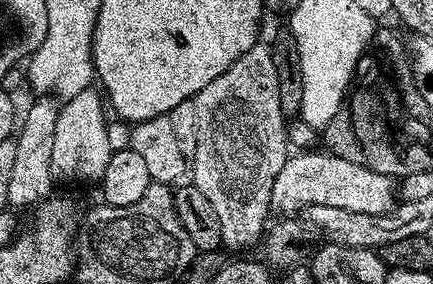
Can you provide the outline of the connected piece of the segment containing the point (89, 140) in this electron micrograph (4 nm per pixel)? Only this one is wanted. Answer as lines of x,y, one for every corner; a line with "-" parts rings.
93,87
75,94
60,106
50,161
52,180
67,183
102,180
112,153
108,139
107,116
105,117
103,107
106,113
102,94

